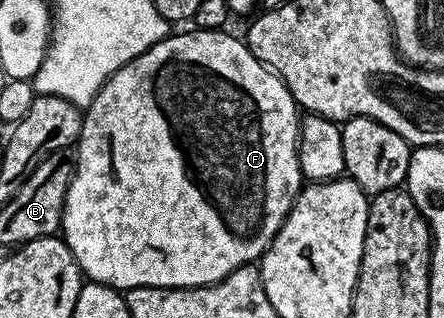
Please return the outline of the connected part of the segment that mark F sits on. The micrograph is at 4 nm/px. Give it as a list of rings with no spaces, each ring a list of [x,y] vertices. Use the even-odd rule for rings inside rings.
[[[193,28],[190,34],[170,33],[168,38],[165,38],[162,42],[155,44],[151,48],[147,48],[147,52],[135,56],[135,60],[131,60],[126,66],[115,71],[115,73],[105,81],[101,91],[93,97],[93,103],[84,111],[81,119],[81,137],[78,138],[75,143],[77,167],[73,173],[71,184],[67,188],[59,234],[71,248],[78,268],[81,269],[82,275],[84,275],[88,281],[102,282],[105,286],[113,286],[122,292],[134,290],[137,286],[164,286],[166,288],[210,286],[212,282],[222,282],[231,272],[235,272],[235,268],[256,263],[261,255],[264,254],[266,248],[271,244],[271,240],[275,240],[275,236],[279,232],[283,220],[289,214],[289,210],[293,207],[293,202],[297,199],[297,194],[303,185],[303,175],[299,168],[299,156],[297,155],[297,144],[301,136],[299,107],[297,103],[293,101],[291,92],[286,88],[285,83],[281,81],[281,77],[274,74],[268,66],[264,66],[263,63],[251,53],[249,47],[245,45],[240,37],[232,38],[231,35],[225,33],[226,31],[224,29],[203,30],[200,28]]]

